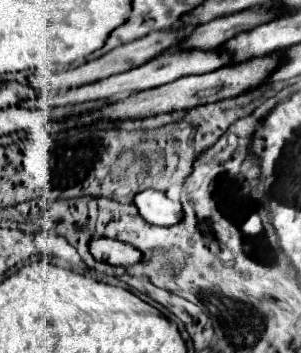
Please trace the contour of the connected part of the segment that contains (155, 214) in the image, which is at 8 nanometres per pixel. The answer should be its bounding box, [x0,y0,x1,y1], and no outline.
[134,190,182,226]

